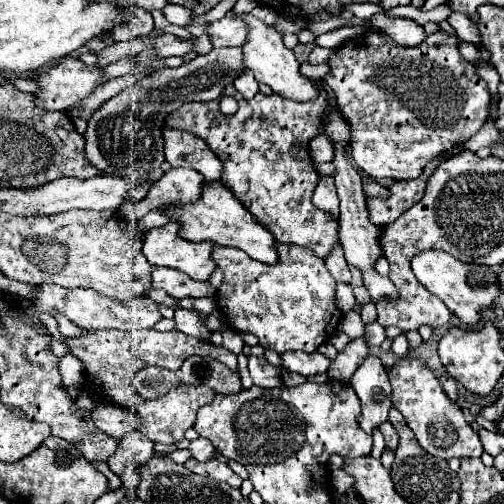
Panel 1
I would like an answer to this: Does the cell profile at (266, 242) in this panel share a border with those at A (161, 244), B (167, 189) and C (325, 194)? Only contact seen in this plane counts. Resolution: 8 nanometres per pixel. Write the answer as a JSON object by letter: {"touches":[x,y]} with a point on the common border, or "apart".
{"A":{"touches":[189,240]},"B":{"touches":[183,202]},"C":"apart"}

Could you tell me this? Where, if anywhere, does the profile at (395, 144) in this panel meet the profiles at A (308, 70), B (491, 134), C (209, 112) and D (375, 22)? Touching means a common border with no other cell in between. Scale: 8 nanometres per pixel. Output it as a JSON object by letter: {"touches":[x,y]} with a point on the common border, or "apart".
{"A":{"touches":[327,72]},"B":{"touches":[476,132]},"C":{"touches":[330,93]},"D":{"touches":[397,42]}}

